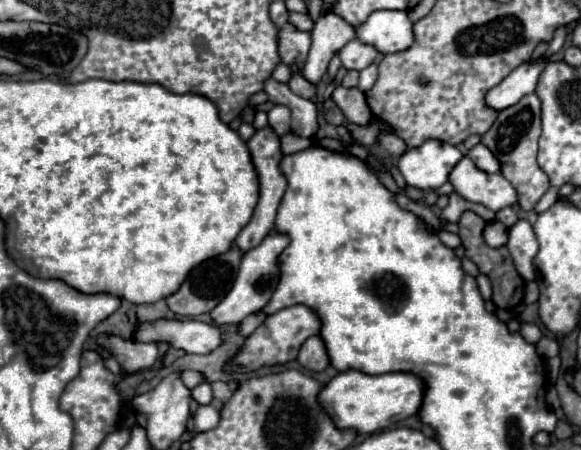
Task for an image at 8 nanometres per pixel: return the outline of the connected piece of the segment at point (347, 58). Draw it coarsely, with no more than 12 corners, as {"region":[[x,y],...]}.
{"region":[[360,40],[340,50],[346,70],[372,64],[378,50]]}

